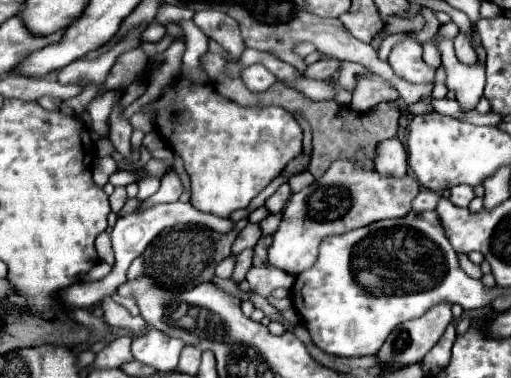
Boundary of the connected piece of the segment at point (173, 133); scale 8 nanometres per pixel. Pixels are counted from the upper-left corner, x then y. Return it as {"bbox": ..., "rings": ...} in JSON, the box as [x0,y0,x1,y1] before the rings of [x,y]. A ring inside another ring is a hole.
{"bbox":[146,68,302,218],"rings":[[[184,68],[178,82],[174,86],[166,86],[162,96],[146,108],[154,108],[154,112],[158,112],[158,120],[154,120],[156,128],[166,138],[172,152],[182,158],[192,184],[190,204],[214,216],[228,218],[234,210],[248,208],[250,200],[258,196],[284,170],[284,166],[302,152],[302,128],[290,112],[278,106],[238,106],[236,102],[220,96],[210,84],[192,84]]]}

